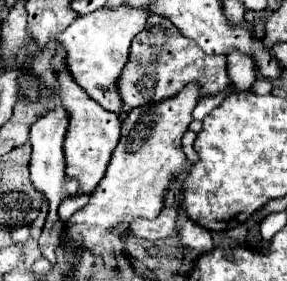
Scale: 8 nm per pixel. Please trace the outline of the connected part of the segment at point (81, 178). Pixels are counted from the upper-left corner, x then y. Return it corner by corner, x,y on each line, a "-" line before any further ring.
58,49
56,57
54,57
54,67
58,69
58,83
60,83
60,101
66,107
68,115
70,115
70,127
66,133
66,141
64,141
64,153
66,153
66,175
74,177
80,183
80,189
76,195
90,195
94,191
94,187
100,183
100,179
104,177
104,171
110,163
112,151
116,149
118,141
120,141
120,127
122,121
116,113
110,113
106,109
102,109
94,99
90,99
86,95
84,89
80,89
76,85
76,81
72,81
70,73
66,73
64,67
64,53
62,49

